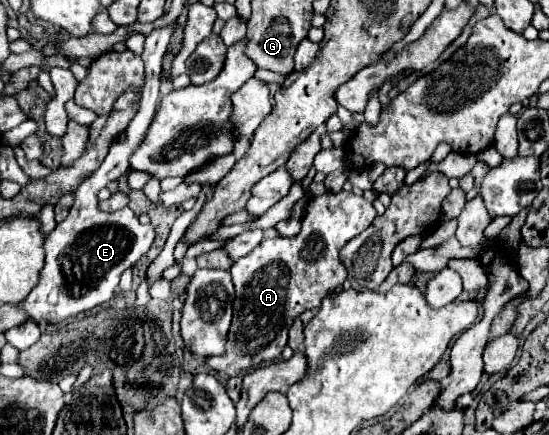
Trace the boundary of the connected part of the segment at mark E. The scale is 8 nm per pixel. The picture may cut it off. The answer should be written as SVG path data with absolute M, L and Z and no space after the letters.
M172 22L164 28L154 28L144 42L144 52L142 52L142 60L146 66L146 84L142 90L142 104L138 108L138 112L134 114L134 120L130 120L128 128L126 128L126 138L122 144L112 144L108 150L108 156L104 158L102 166L94 172L92 178L84 180L76 192L74 192L74 206L70 208L70 214L64 222L60 222L54 232L50 232L46 236L44 242L44 250L46 250L46 264L40 272L40 280L36 284L36 288L26 296L26 300L22 302L22 308L26 310L26 314L36 320L36 322L60 322L68 316L76 316L80 312L86 312L98 304L108 302L120 282L120 274L128 268L134 266L152 246L156 232L154 226L148 224L140 224L136 214L128 208L126 212L126 228L120 228L120 214L108 214L108 212L100 212L98 208L98 198L96 194L114 178L120 178L126 170L128 170L128 160L130 156L140 148L150 120L154 118L156 112L156 104L160 98L160 84L162 84L162 56L170 44L170 32L174 32L174 28L178 28L178 22Z

